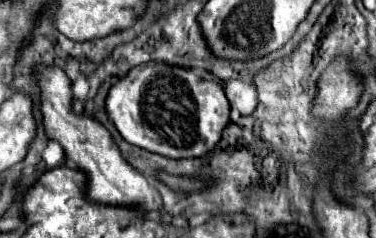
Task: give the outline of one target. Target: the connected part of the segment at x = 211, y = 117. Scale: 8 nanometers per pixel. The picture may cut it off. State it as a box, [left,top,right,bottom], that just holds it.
[106,61,230,159]

